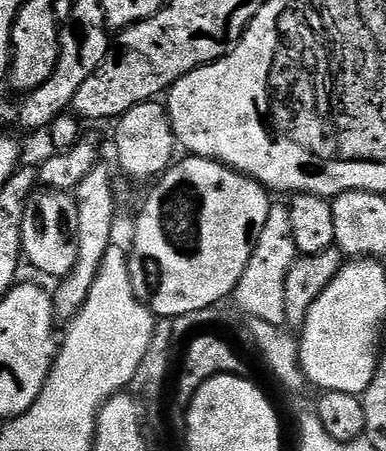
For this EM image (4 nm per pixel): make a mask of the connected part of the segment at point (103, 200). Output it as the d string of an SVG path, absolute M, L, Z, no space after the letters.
M99 162L79 182L75 190L78 204L78 258L70 273L59 280L57 289L52 289L53 315L58 321L68 322L79 314L83 302L87 302L87 294L91 294L91 286L101 272L103 258L107 258L107 250L114 247L113 227L117 224L117 200L113 197L113 176L105 162Z

